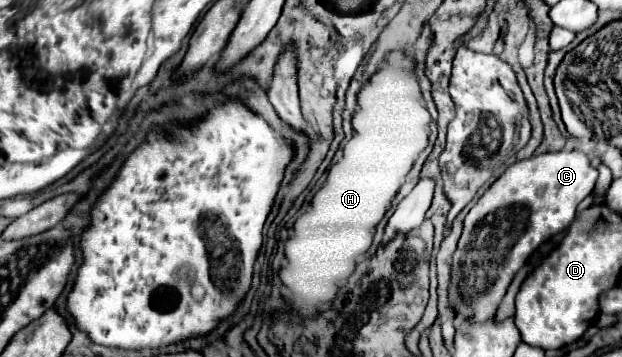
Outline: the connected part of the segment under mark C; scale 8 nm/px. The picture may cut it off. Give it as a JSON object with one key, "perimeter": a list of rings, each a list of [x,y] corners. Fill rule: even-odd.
{"perimeter":[[[574,149],[574,151],[550,151],[550,153],[534,155],[534,157],[530,157],[530,159],[524,159],[524,161],[518,161],[518,163],[510,165],[510,167],[502,173],[502,177],[500,177],[496,183],[492,183],[490,189],[478,199],[478,203],[470,209],[470,213],[468,213],[466,219],[464,219],[464,231],[462,231],[462,237],[460,237],[460,241],[458,241],[458,249],[456,249],[454,259],[452,259],[452,287],[454,287],[454,291],[456,291],[454,297],[452,297],[452,307],[456,309],[458,319],[476,317],[476,321],[486,321],[486,319],[490,319],[492,315],[496,315],[496,309],[498,309],[498,305],[500,305],[500,301],[502,301],[508,285],[512,283],[514,273],[526,263],[526,259],[532,255],[532,251],[538,249],[540,243],[544,243],[546,239],[550,239],[550,237],[556,235],[556,233],[562,233],[562,231],[572,223],[572,219],[574,219],[574,215],[576,215],[578,203],[594,189],[596,181],[598,181],[598,169],[594,169],[592,163],[590,163],[590,159],[588,159],[582,151],[576,151],[576,149]]]}

